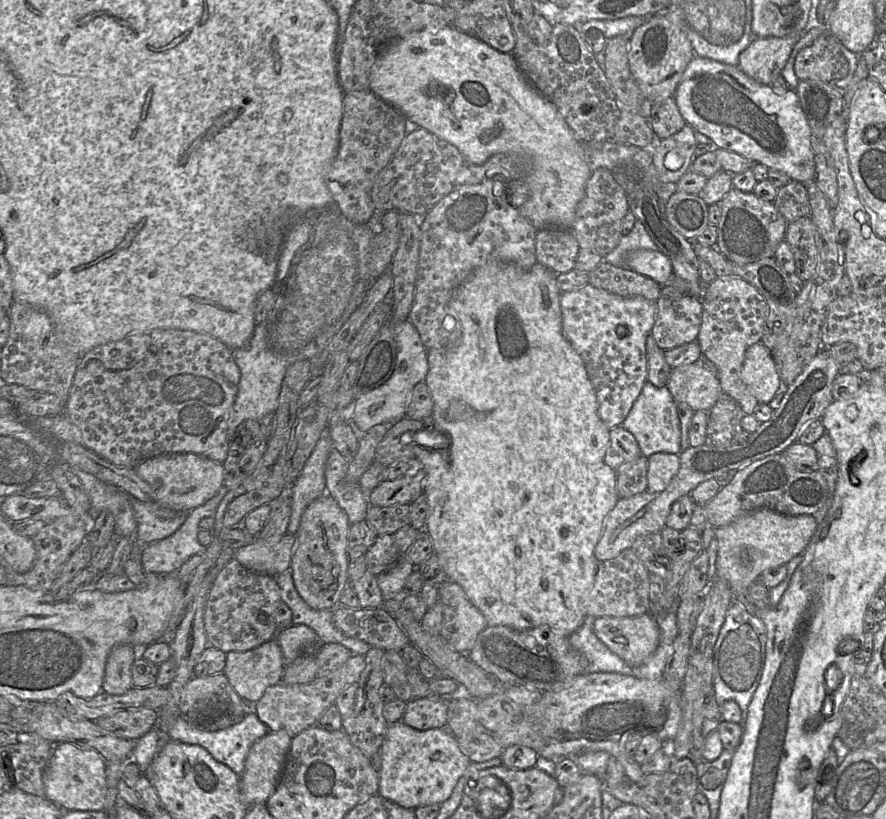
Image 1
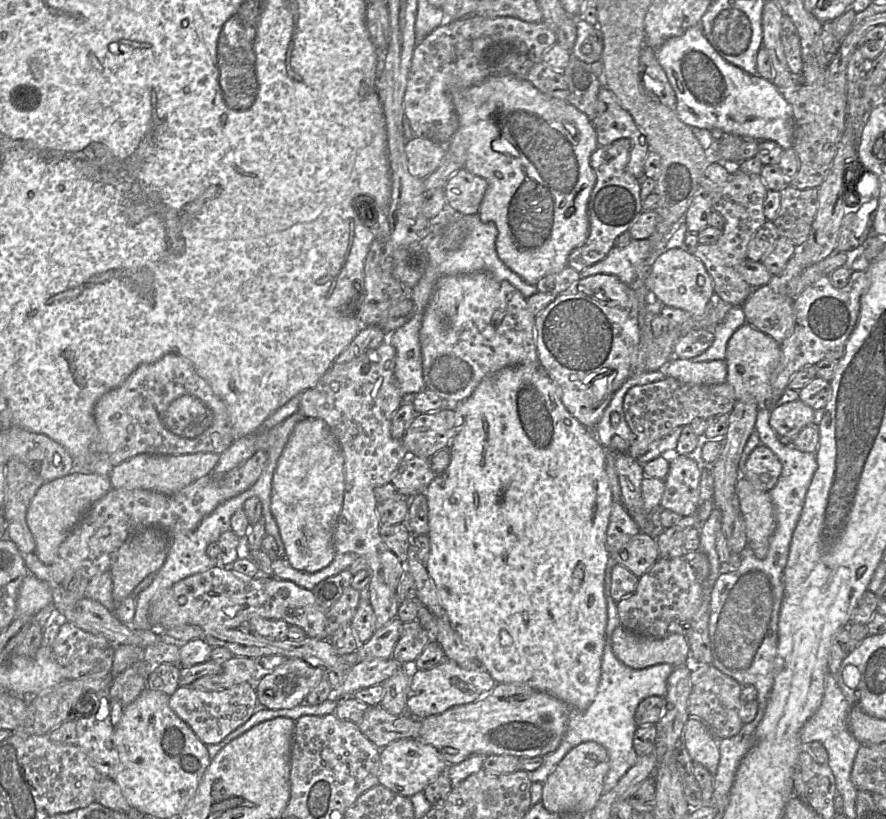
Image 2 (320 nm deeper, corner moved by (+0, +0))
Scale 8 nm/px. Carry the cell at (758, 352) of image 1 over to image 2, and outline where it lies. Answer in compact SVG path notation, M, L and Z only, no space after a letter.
M747 322L738 328L726 350L727 382L733 387L736 400L755 402L759 409L774 406L771 378L781 357L780 345L771 336Z

